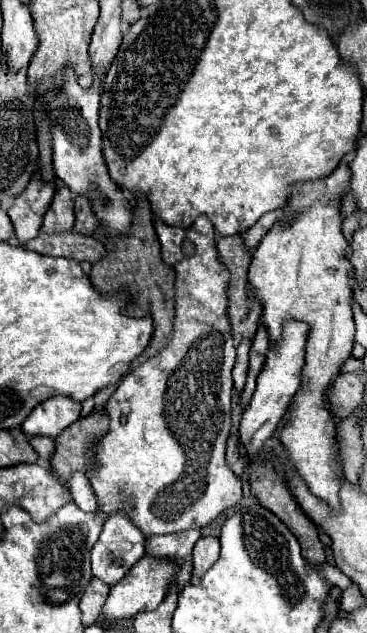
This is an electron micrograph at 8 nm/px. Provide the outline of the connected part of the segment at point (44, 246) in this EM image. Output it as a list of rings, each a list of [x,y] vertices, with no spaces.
[[[77,231],[67,233],[39,233],[31,243],[21,245],[23,249],[37,251],[43,255],[55,255],[55,257],[69,257],[77,261],[89,261],[95,263],[105,255],[105,247],[95,237],[79,235]]]

